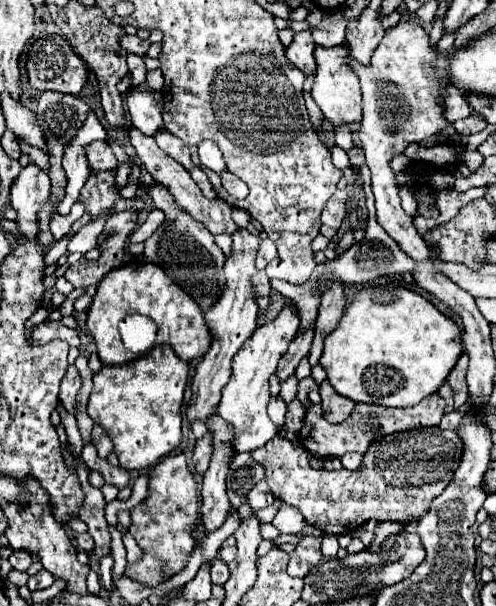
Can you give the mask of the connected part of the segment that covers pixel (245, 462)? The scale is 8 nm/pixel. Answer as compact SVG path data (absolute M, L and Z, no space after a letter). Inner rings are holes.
M248 452L238 454L232 460L228 476L226 476L226 488L228 488L228 498L230 498L232 508L238 510L242 504L246 504L246 494L262 478L264 478L264 468L256 464Z

